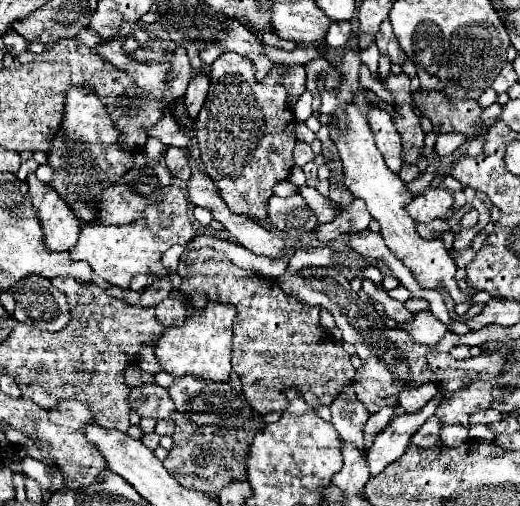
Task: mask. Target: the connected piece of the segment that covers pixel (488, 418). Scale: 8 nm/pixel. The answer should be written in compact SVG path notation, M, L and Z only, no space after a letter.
M482 410L482 412L476 412L474 416L470 416L470 424L492 424L492 422L498 422L502 420L500 412L496 410Z

